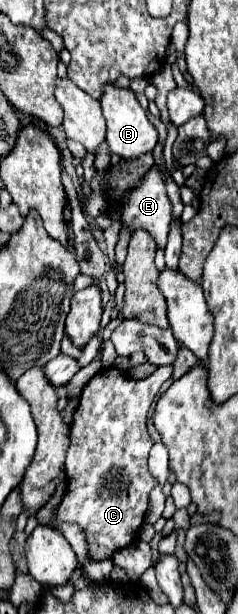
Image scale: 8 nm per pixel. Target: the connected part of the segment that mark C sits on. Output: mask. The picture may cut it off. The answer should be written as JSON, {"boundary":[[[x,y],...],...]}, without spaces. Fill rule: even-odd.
{"boundary":[[[173,365],[157,367],[157,371],[147,379],[129,379],[115,367],[99,371],[81,391],[81,403],[71,423],[71,445],[67,449],[65,471],[67,471],[67,493],[57,509],[59,523],[77,523],[87,533],[91,557],[101,561],[109,559],[113,551],[131,545],[139,527],[143,525],[145,511],[149,505],[149,493],[157,485],[155,477],[147,467],[147,455],[153,439],[147,435],[147,413],[159,391],[159,387],[171,377]]]}

